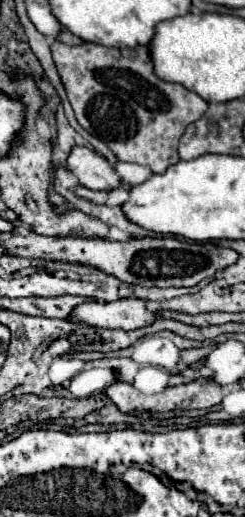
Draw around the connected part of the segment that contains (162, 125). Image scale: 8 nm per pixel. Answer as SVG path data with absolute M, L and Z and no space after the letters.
M55 41L51 45L51 53L53 53L55 67L65 85L67 99L75 111L79 125L87 133L91 133L91 135L99 137L103 143L107 143L119 161L149 165L153 169L153 173L163 173L169 165L175 165L179 161L177 143L179 143L185 127L189 123L197 121L205 113L207 101L203 97L199 97L197 93L187 91L179 83L161 81L153 71L153 63L151 63L147 47L137 47L137 51L129 51L129 49L113 51L107 47L95 45L95 43L67 47L67 45Z

